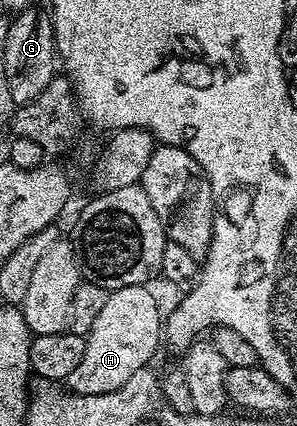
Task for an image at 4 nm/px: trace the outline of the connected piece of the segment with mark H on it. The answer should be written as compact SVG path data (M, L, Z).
M147 285L118 288L111 291L102 312L98 312L98 320L86 335L84 343L84 359L74 372L66 379L66 386L74 394L105 394L114 392L130 380L139 370L149 365L148 361L156 354L160 346L160 306L154 295L148 291Z

